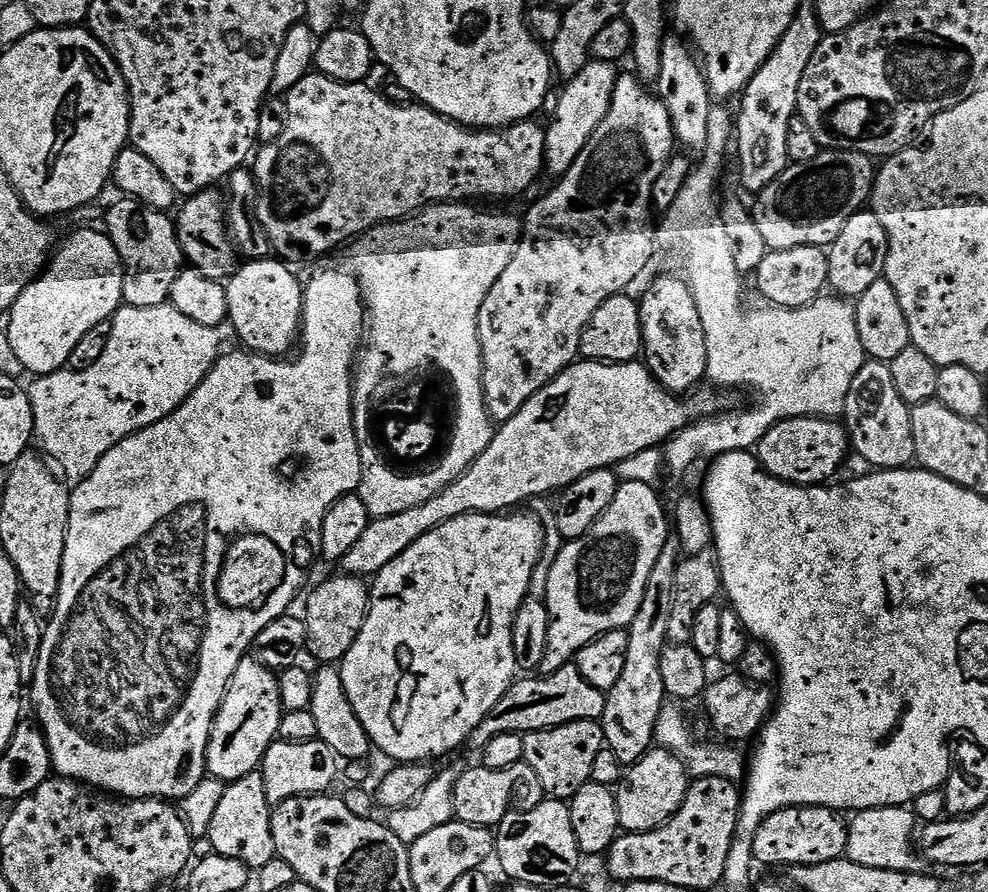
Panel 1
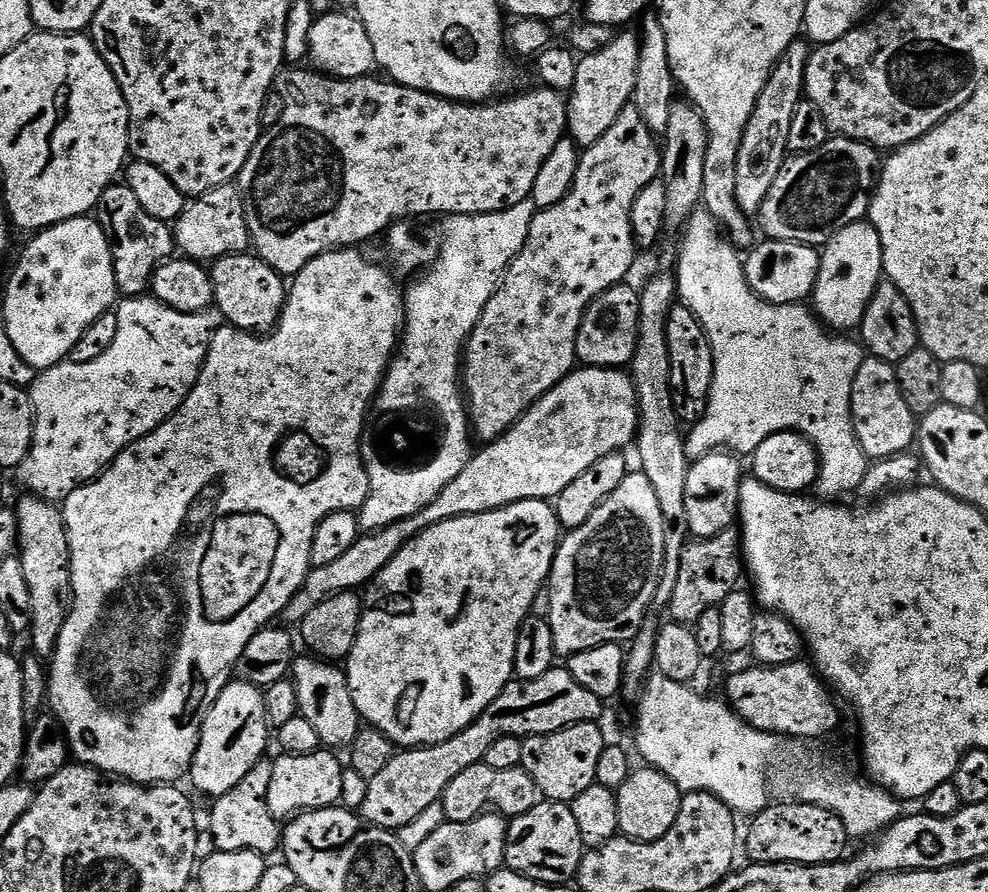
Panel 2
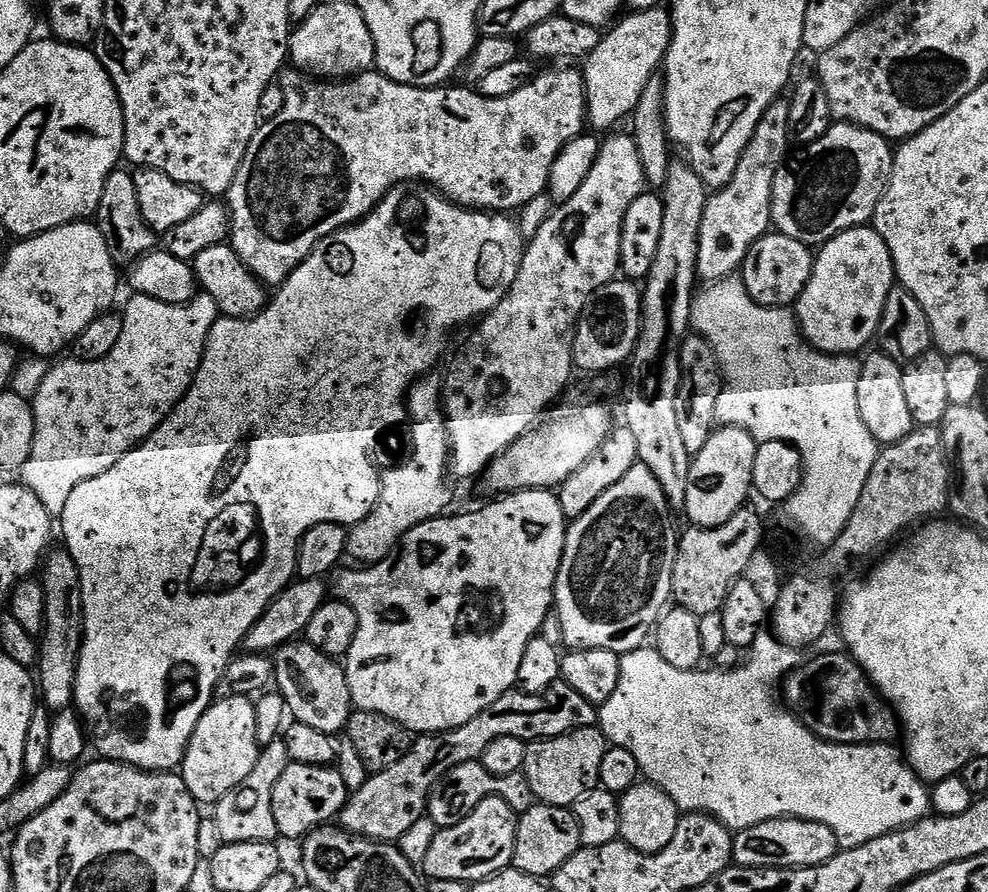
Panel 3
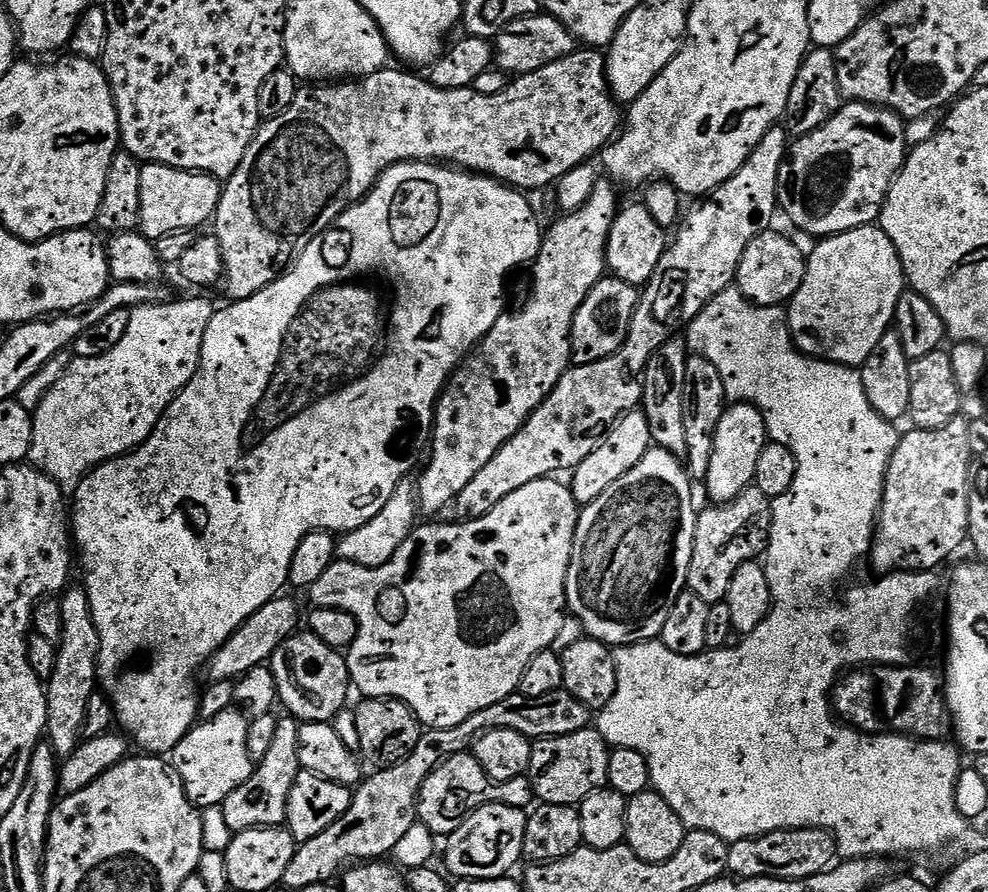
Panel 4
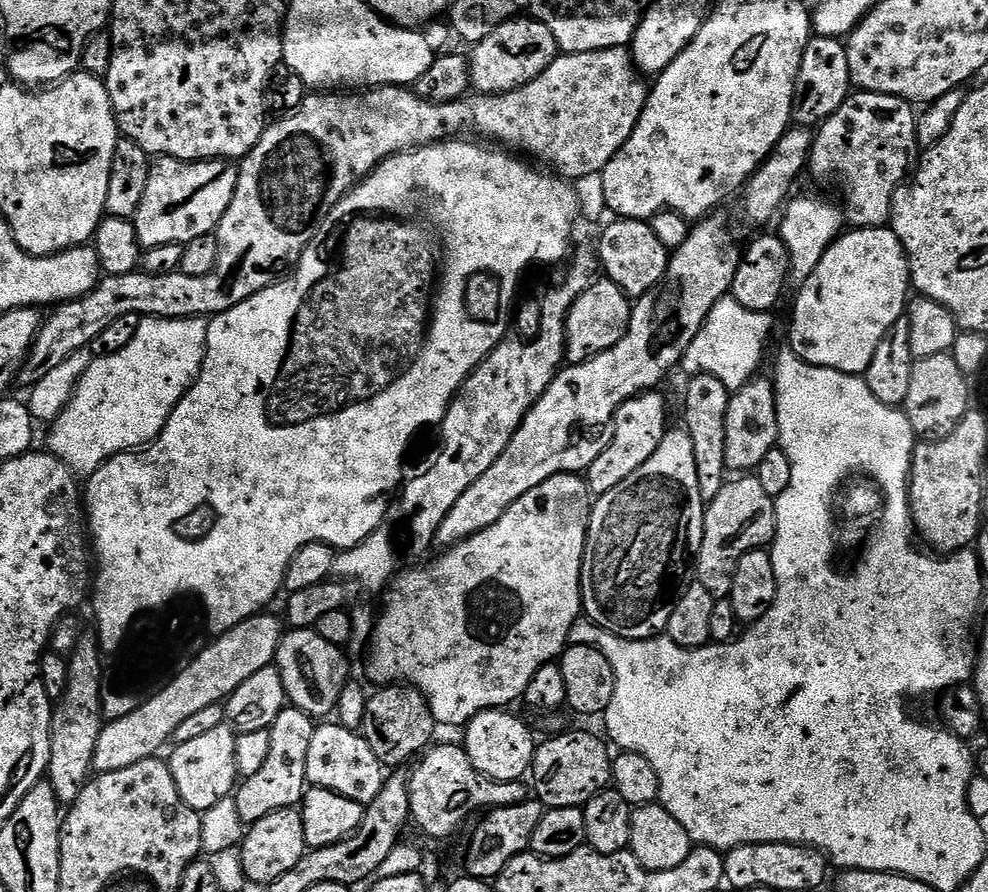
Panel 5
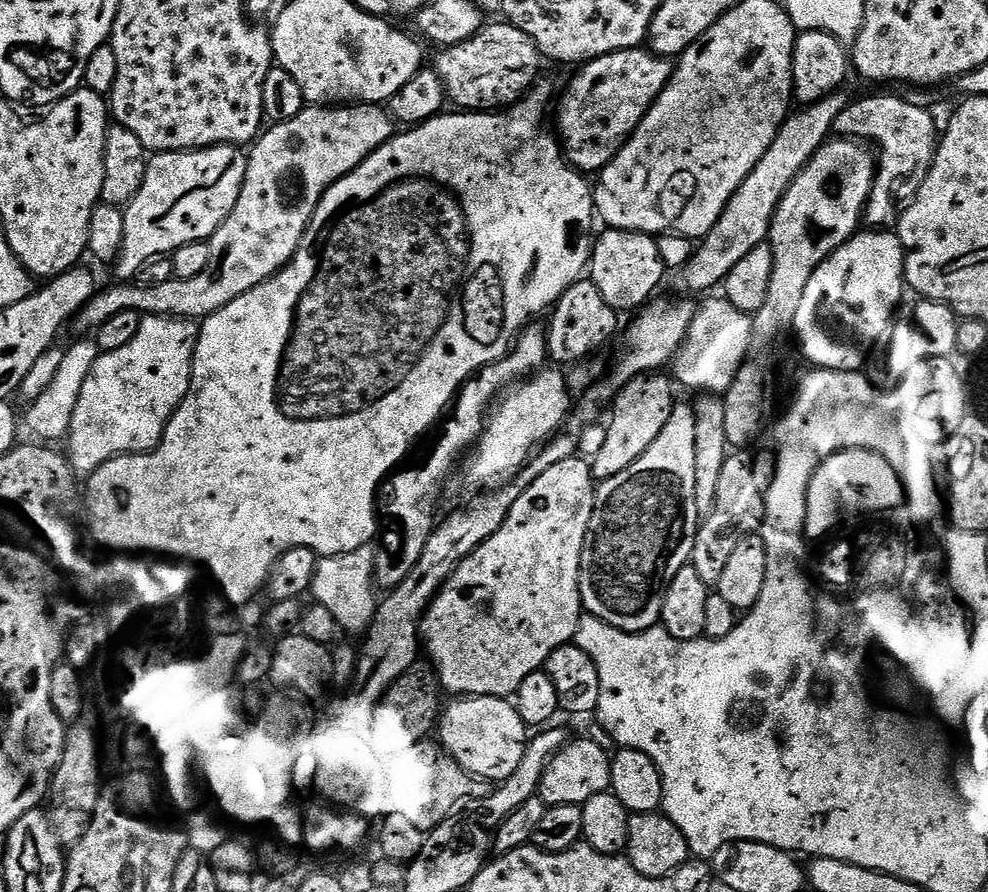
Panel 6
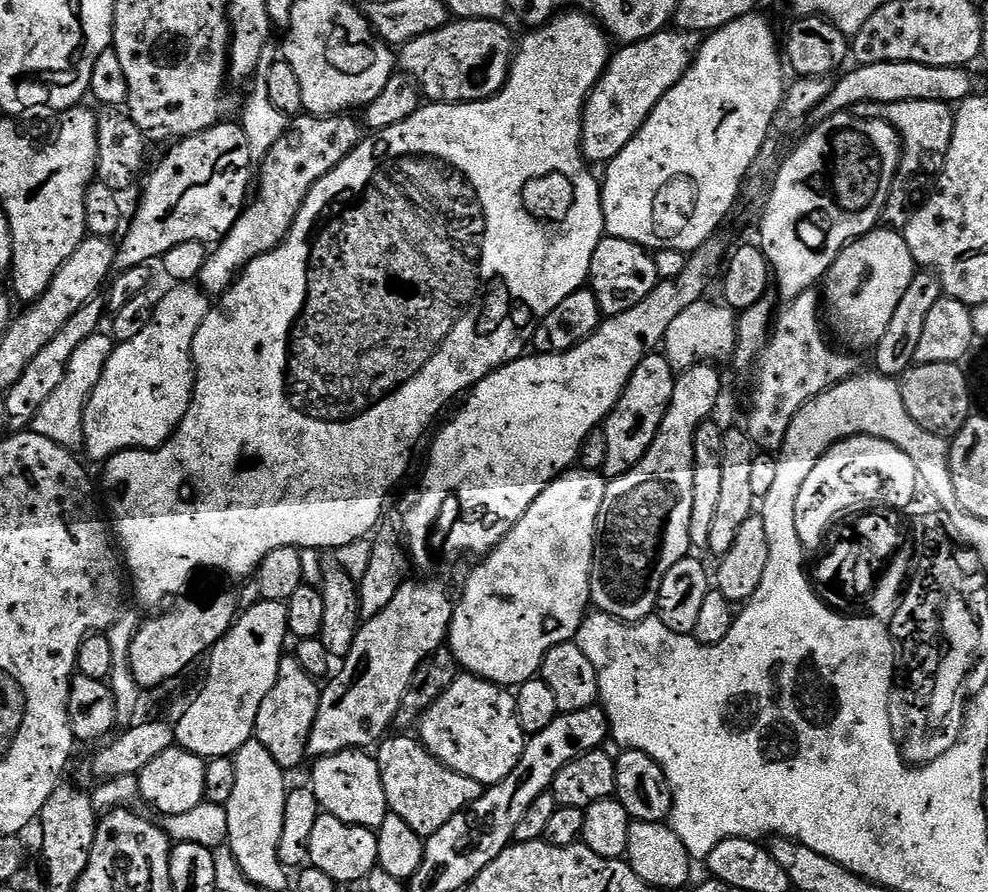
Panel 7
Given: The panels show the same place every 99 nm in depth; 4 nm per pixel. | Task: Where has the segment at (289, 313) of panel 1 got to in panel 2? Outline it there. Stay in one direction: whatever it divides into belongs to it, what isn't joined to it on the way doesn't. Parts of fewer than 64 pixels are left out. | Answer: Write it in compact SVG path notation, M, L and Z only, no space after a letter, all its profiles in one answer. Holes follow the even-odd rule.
M255 254L222 256L211 265L210 271L216 294L215 307L231 327L257 334L267 334L275 328L288 300L285 277Z

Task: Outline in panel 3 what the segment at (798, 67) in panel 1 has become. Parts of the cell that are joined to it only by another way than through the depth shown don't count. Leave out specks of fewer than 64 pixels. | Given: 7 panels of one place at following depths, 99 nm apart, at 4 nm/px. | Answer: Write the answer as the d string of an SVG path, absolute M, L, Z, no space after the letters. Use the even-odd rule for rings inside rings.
M781 98L762 114L758 126L754 130L754 138L746 146L746 150L740 155L738 170L734 170L734 178L724 188L713 191L706 202L706 210L702 210L702 226L698 234L698 262L696 274L701 281L715 282L725 280L737 275L743 269L746 254L750 254L750 246L758 242L758 238L768 235L773 227L772 222L772 187L774 186L774 174L784 163L790 152L790 106L788 100Z

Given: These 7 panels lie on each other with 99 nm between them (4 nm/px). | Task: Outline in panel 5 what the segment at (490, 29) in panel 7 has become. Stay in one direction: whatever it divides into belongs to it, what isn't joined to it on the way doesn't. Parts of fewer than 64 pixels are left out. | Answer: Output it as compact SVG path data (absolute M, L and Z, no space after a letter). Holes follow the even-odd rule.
M513 18L498 26L482 42L471 49L472 56L468 60L468 73L472 79L471 87L485 96L497 96L518 90L526 86L534 78L538 78L554 62L558 49L554 42L554 34L542 22L531 18Z

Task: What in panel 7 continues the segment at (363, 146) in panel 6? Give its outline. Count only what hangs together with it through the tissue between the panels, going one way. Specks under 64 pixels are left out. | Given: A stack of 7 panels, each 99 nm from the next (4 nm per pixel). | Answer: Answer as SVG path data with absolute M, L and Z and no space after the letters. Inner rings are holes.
M301 114L291 121L290 127L278 142L268 151L268 155L263 157L261 166L258 168L258 184L260 180L260 193L245 207L240 217L234 222L234 226L224 235L224 239L219 241L209 251L206 266L202 266L199 287L209 294L223 294L232 287L237 276L244 271L246 265L254 258L258 258L267 252L273 252L288 236L288 231L292 229L294 218L306 202L306 194L310 194L312 187L317 184L338 162L342 162L352 151L360 145L362 131L360 124L356 120L351 120L351 115L337 114L335 116L310 116Z

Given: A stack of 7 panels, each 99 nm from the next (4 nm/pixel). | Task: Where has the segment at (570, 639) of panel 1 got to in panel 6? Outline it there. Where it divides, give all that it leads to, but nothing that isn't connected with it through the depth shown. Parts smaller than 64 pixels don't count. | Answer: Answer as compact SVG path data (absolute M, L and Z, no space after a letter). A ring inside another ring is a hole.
M673 403L672 413L662 426L662 434L622 474L599 481L596 490L596 509L590 518L588 537L580 563L580 602L583 611L596 616L601 624L609 624L623 632L645 632L660 624L662 602L666 590L674 582L678 570L689 567L696 541L696 529L702 523L694 490L696 469L696 419L691 403Z

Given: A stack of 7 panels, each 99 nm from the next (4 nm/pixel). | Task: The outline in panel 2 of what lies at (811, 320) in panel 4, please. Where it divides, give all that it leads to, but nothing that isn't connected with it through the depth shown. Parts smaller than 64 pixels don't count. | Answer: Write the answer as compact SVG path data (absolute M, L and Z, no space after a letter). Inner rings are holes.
M871 222L851 224L838 230L820 252L818 282L810 297L816 315L829 329L840 334L851 333L851 328L852 331L859 329L866 306L883 276L882 242Z

